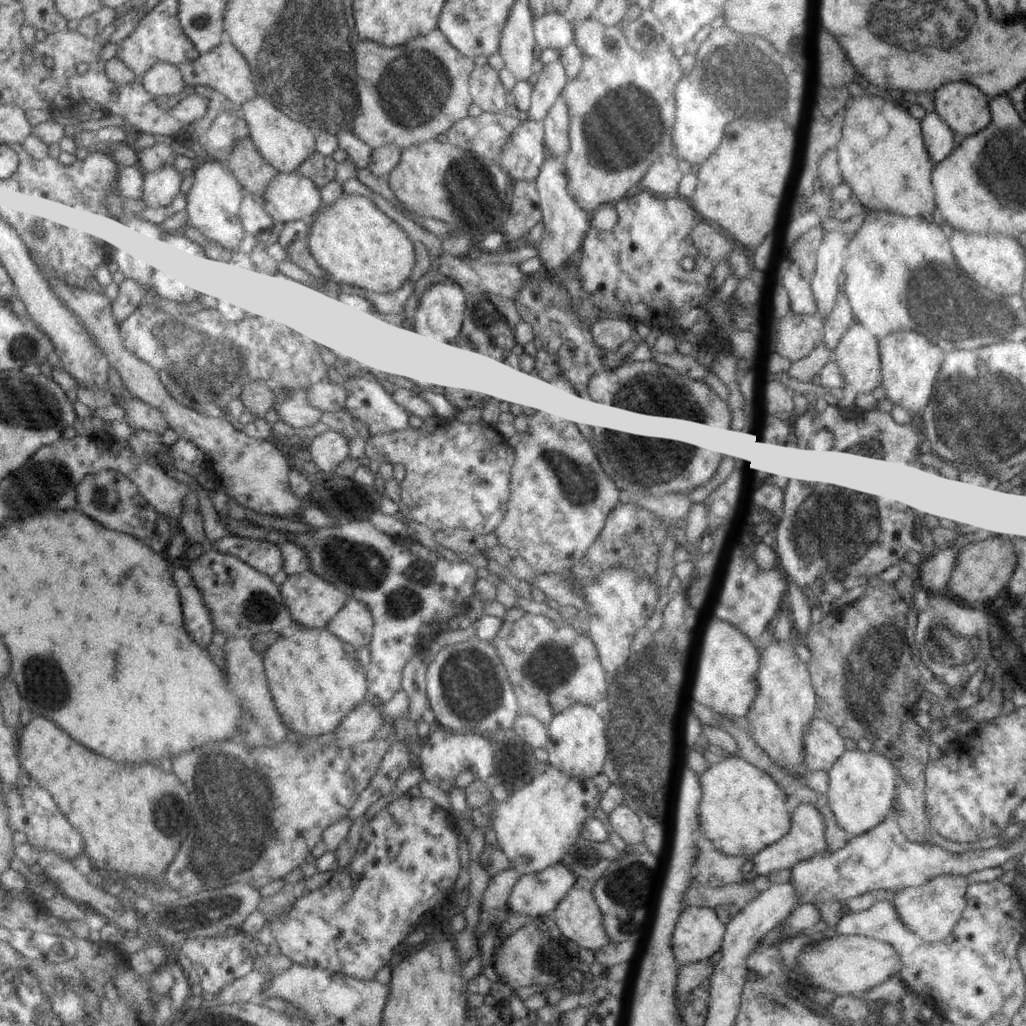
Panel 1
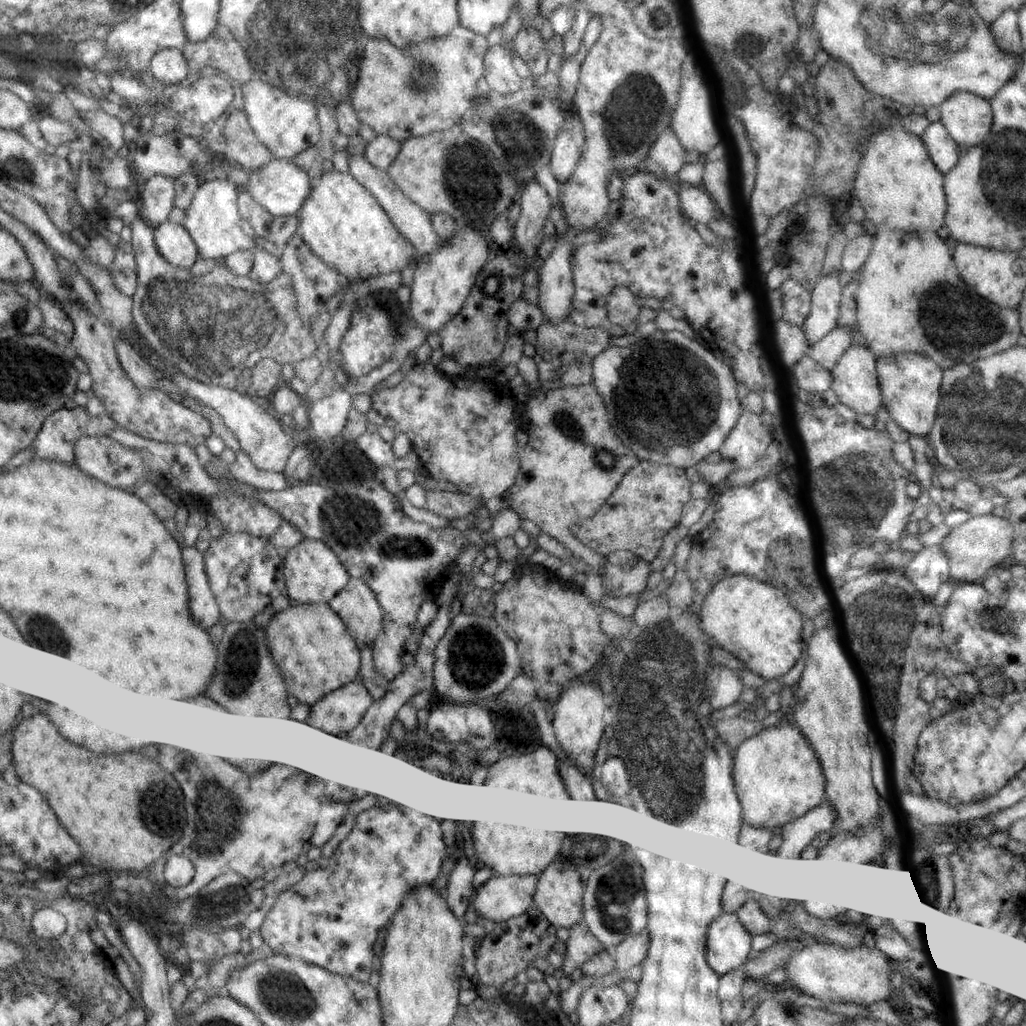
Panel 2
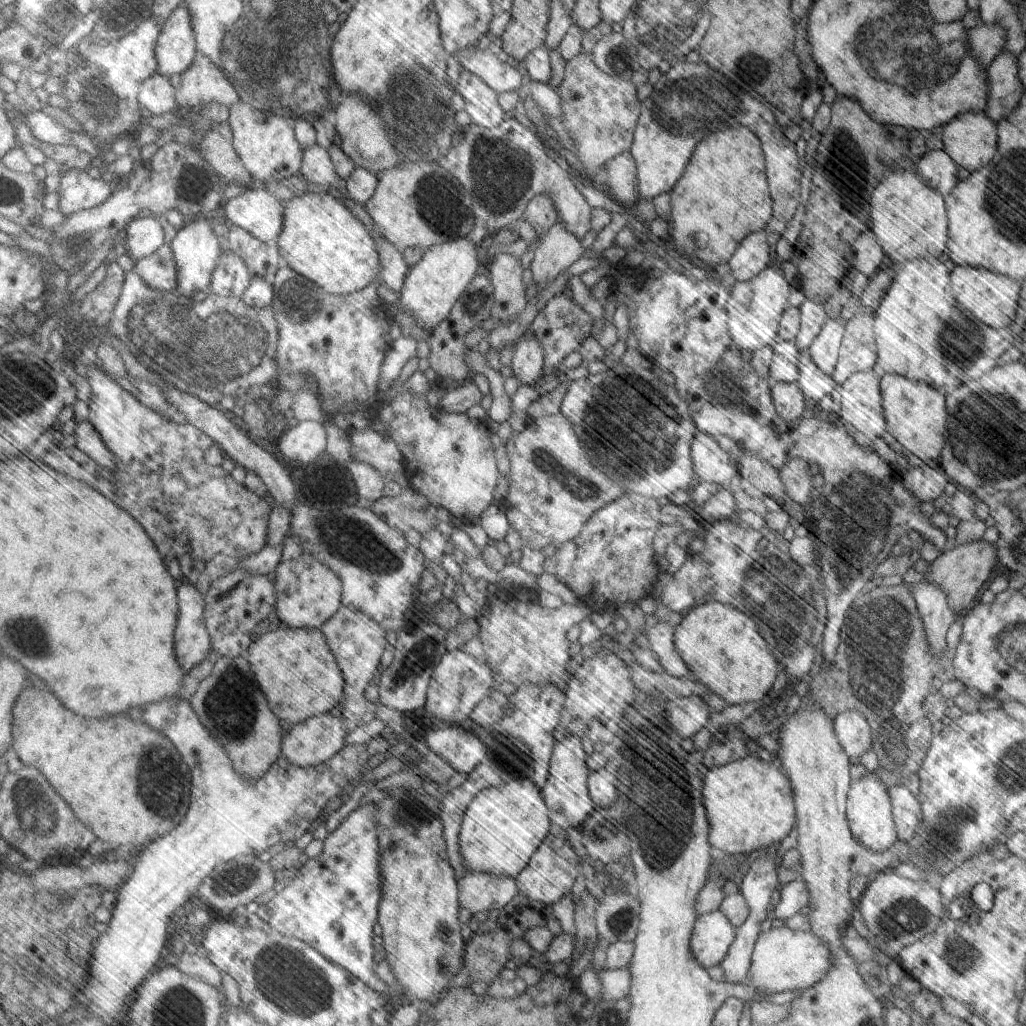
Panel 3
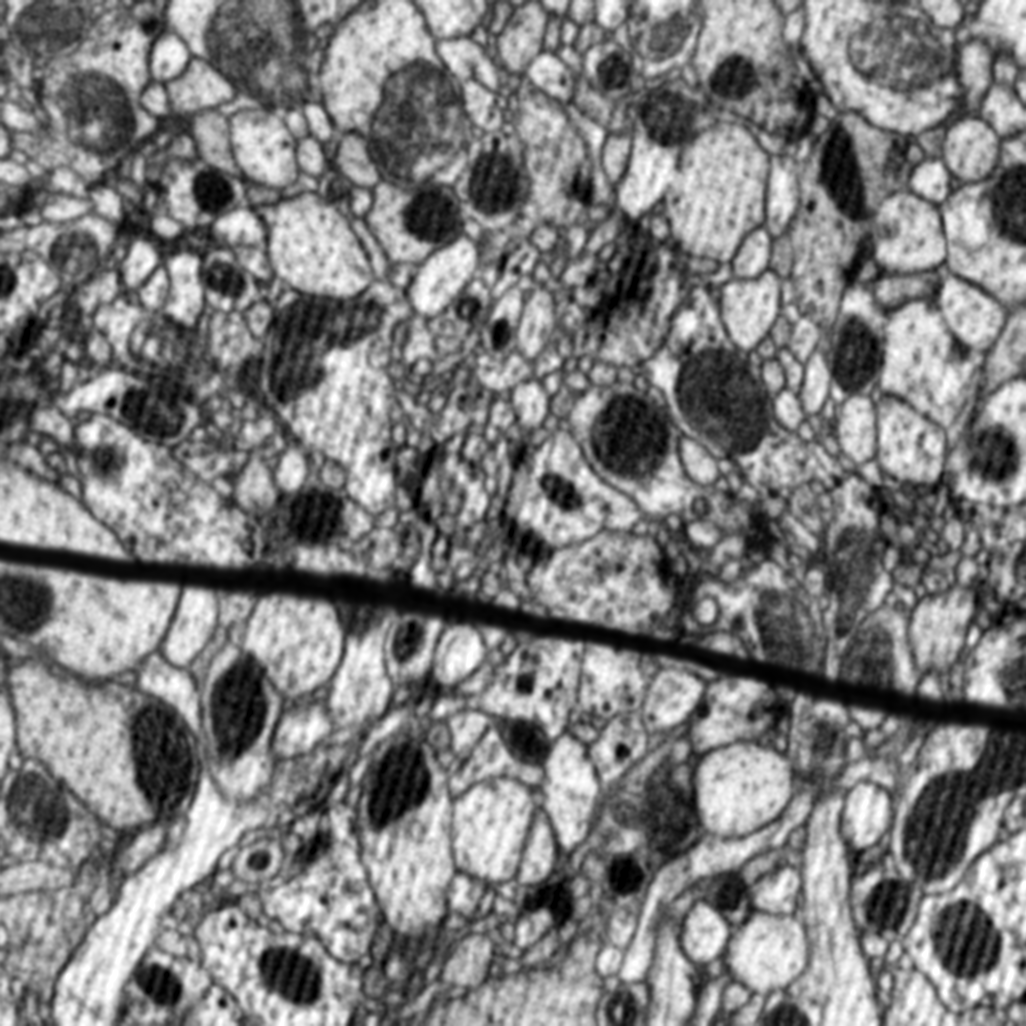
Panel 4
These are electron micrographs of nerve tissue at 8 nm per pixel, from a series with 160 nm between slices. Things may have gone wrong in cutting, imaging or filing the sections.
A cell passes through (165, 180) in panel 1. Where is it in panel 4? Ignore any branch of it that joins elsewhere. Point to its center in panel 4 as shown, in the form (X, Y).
(142, 258)

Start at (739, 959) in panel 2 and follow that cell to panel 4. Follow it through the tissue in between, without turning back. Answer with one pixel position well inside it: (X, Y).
(705, 933)

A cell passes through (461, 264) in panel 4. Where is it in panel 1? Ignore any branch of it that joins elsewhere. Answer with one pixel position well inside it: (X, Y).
(438, 320)

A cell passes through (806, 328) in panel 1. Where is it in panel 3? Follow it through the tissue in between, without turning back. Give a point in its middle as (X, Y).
(783, 366)

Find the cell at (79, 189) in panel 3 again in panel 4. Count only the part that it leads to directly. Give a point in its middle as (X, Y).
(63, 207)

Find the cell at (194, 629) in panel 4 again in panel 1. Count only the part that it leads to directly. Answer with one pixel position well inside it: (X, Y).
(200, 617)

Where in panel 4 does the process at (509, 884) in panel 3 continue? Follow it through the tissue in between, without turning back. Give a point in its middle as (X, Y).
(465, 894)

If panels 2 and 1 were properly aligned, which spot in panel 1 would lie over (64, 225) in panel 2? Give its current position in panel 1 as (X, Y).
(55, 255)

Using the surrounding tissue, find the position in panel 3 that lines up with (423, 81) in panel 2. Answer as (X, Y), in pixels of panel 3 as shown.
(404, 113)

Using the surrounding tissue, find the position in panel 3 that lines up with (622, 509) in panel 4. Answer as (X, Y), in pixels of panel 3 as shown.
(625, 494)

